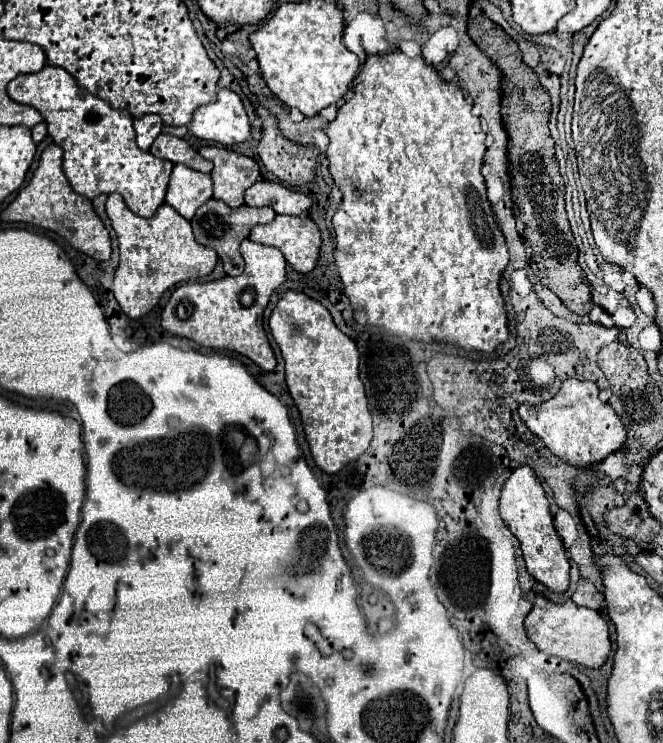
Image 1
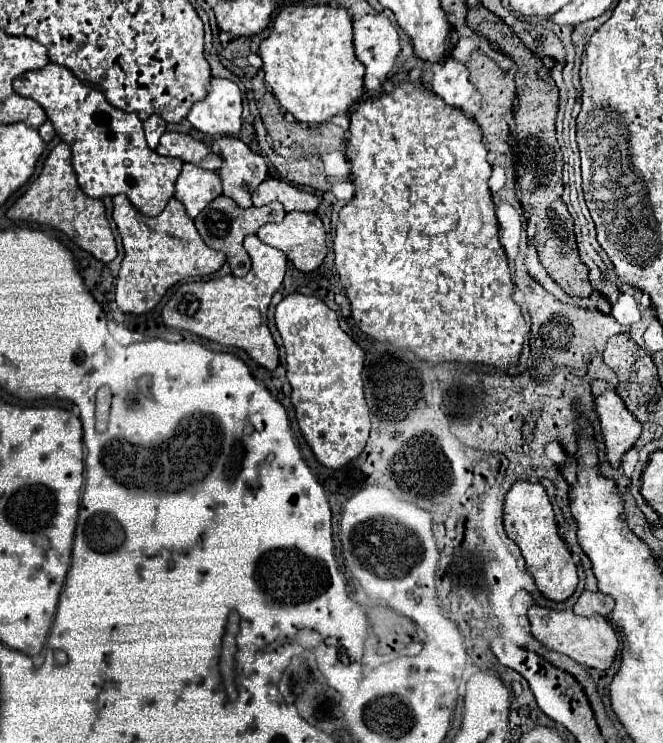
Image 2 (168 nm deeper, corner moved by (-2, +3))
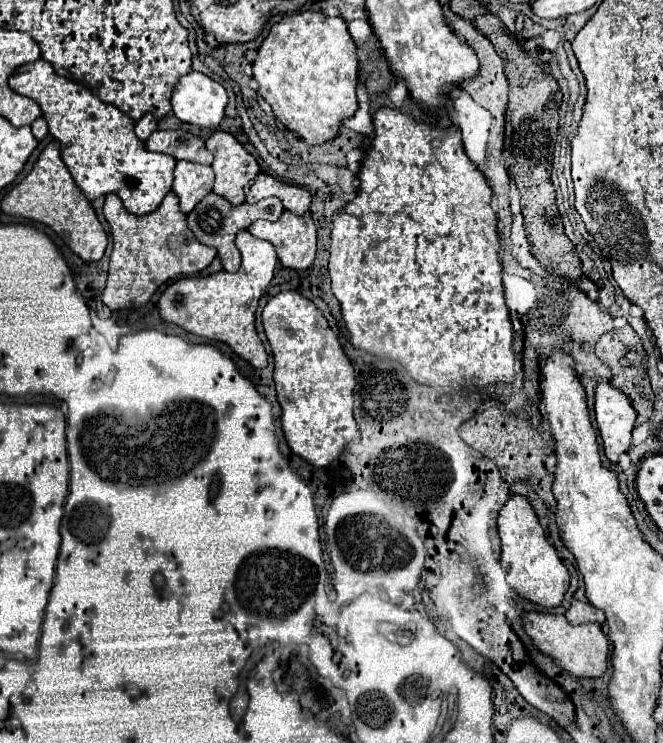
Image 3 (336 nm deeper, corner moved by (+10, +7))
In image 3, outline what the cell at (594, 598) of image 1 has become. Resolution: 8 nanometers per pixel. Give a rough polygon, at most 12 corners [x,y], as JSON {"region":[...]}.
{"region":[[572,599],[566,619],[572,625],[604,623],[604,611]]}

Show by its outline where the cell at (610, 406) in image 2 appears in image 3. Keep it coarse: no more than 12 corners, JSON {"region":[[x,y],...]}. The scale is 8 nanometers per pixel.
{"region":[[610,383],[596,385],[596,423],[610,463],[628,451],[636,411]]}

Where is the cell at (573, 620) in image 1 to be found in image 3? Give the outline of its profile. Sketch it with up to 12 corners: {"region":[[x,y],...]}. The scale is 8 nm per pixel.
{"region":[[524,613],[526,635],[576,677],[606,671],[610,643],[596,623]]}

